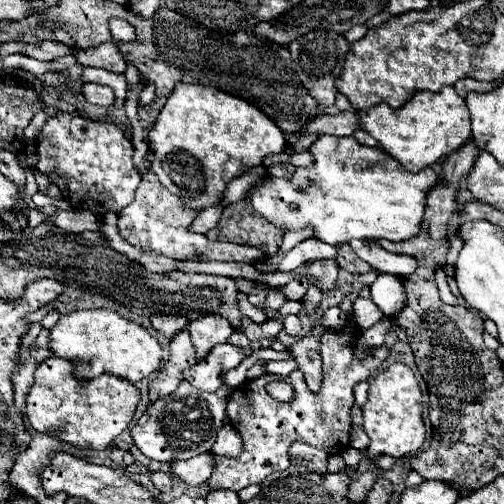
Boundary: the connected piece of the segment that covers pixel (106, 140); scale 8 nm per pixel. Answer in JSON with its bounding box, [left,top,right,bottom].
[38,113,142,217]

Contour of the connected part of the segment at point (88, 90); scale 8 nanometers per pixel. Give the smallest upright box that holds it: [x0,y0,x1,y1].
[82,83,114,107]

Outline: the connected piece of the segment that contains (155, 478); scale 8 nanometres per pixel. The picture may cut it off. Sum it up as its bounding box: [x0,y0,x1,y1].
[150,471,172,493]

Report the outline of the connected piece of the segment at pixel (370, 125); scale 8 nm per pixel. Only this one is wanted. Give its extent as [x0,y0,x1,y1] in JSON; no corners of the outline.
[358,87,470,173]

